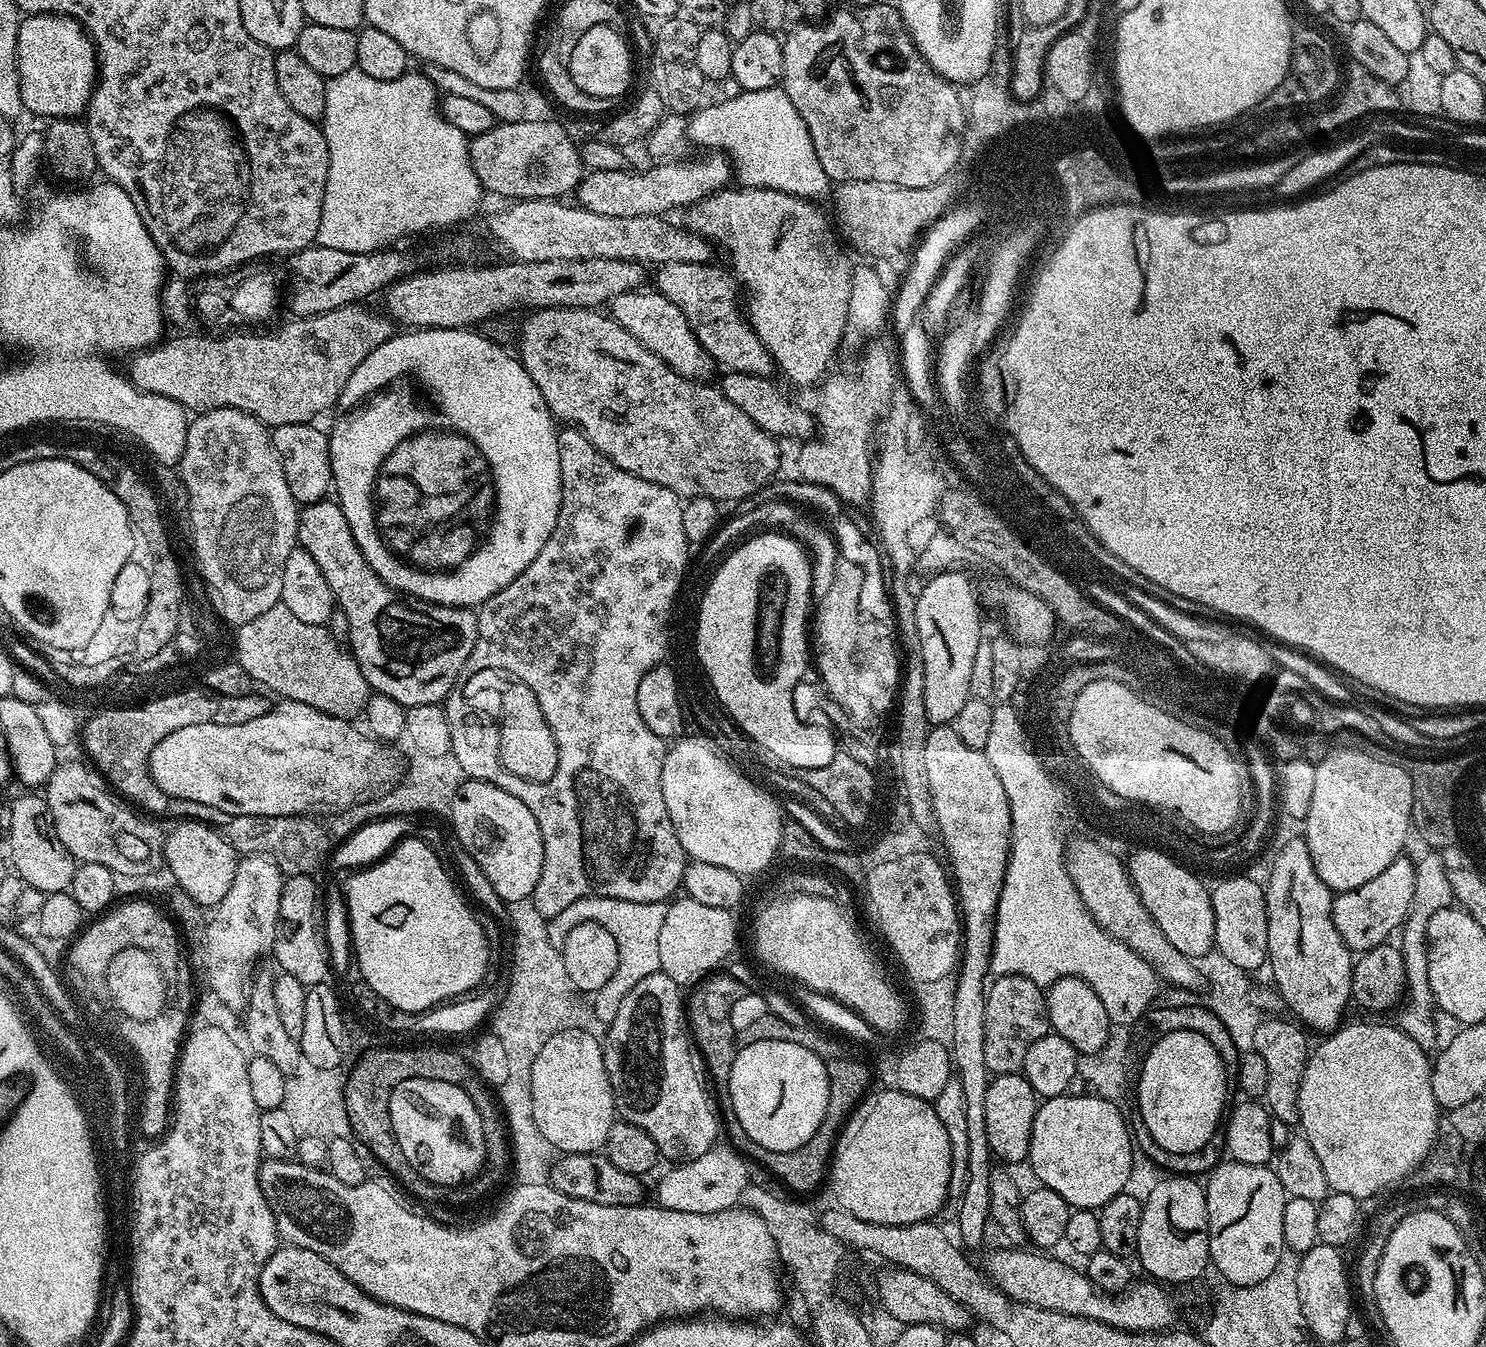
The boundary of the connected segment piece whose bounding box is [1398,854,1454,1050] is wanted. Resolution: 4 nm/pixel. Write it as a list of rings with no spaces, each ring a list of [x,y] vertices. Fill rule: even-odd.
[[[1429,854],[1422,858],[1416,864],[1416,881],[1414,882],[1414,898],[1412,899],[1412,911],[1409,912],[1407,920],[1402,925],[1402,933],[1404,932],[1404,944],[1402,943],[1402,955],[1405,964],[1405,982],[1406,999],[1403,1001],[1404,1009],[1400,1012],[1400,1020],[1398,1019],[1398,1027],[1403,1030],[1410,1038],[1414,1038],[1414,1042],[1418,1042],[1418,1046],[1422,1049],[1431,1049],[1431,1044],[1438,1040],[1436,1031],[1436,1020],[1433,1016],[1434,1001],[1432,999],[1432,977],[1428,974],[1428,937],[1430,935],[1430,925],[1432,916],[1435,915],[1440,908],[1449,907],[1453,903],[1454,893],[1452,890],[1452,882],[1450,879],[1449,869],[1444,869],[1444,864],[1439,860],[1439,855]]]

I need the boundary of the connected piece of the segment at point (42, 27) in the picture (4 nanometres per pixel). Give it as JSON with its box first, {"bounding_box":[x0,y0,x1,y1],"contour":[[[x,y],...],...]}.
{"bounding_box":[16,12,98,118],"contour":[[[43,12],[37,16],[25,15],[20,21],[16,61],[20,75],[22,102],[29,113],[45,118],[73,117],[85,115],[88,100],[96,86],[98,69],[96,67],[96,48],[88,37],[80,21],[70,16],[56,16],[53,12]]]}

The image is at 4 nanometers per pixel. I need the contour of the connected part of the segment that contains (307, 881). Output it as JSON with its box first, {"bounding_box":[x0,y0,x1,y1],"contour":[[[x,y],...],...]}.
{"bounding_box":[274,876,330,986],"contour":[[[290,876],[284,881],[282,898],[280,899],[280,927],[276,929],[276,943],[274,957],[280,963],[280,972],[298,978],[305,986],[325,983],[330,976],[330,961],[328,959],[328,939],[324,929],[324,900],[322,888],[316,885],[317,881],[311,876]]]}

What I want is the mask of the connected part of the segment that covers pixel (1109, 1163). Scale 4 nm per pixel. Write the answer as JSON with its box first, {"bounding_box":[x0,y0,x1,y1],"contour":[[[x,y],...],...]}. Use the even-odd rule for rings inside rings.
{"bounding_box":[1027,1094,1134,1210],"contour":[[[1079,1094],[1049,1096],[1037,1107],[1027,1163],[1043,1187],[1062,1194],[1069,1209],[1099,1210],[1129,1187],[1134,1141],[1125,1113],[1102,1097]]]}

